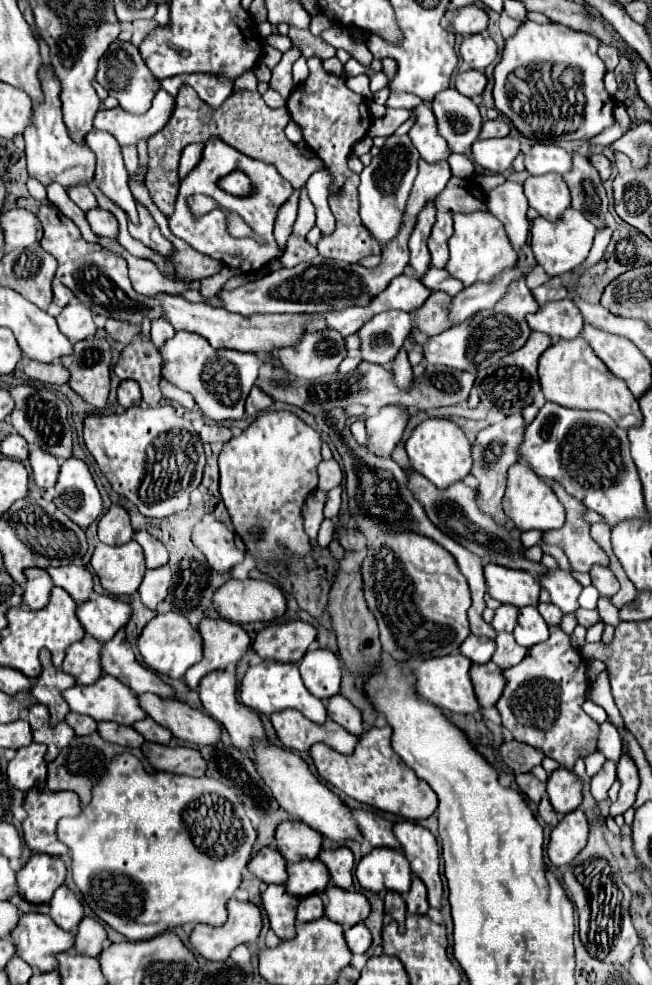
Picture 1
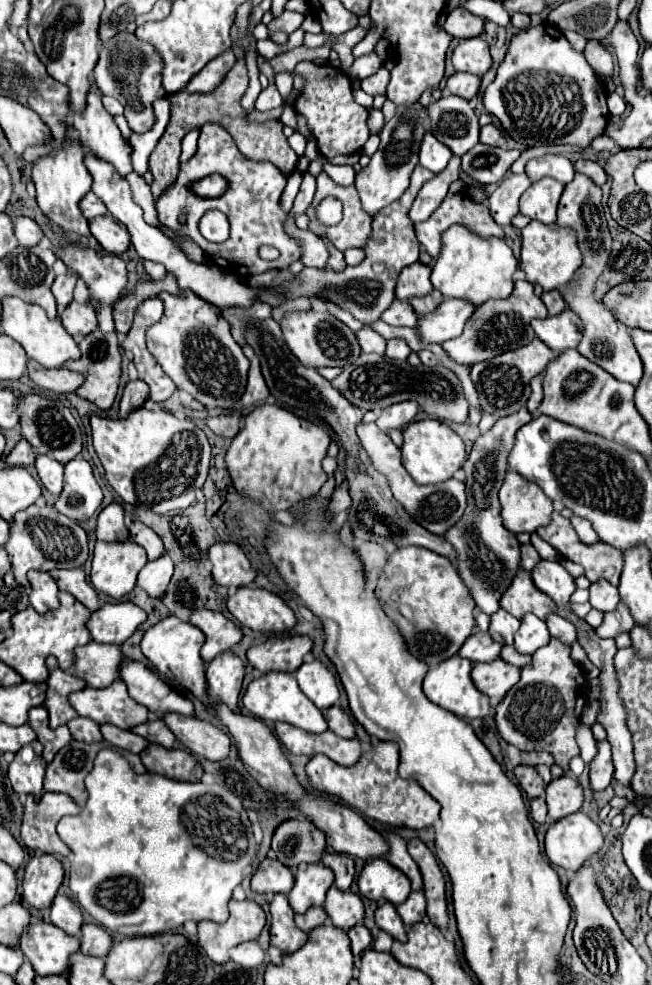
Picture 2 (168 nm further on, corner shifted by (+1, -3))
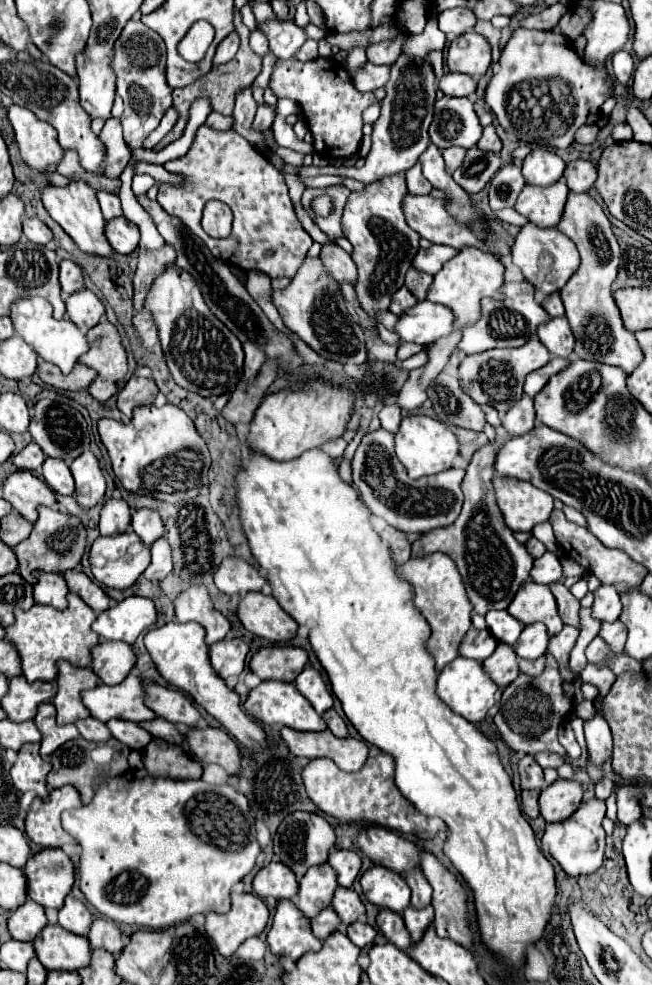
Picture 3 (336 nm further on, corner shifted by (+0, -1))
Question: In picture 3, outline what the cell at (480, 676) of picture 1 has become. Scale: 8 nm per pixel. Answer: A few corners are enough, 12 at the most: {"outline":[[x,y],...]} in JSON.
{"outline":[[497,645],[483,667],[499,687],[521,673],[513,647]]}

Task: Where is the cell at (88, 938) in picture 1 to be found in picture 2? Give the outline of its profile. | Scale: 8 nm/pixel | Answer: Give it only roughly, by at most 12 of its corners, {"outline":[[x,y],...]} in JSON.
{"outline":[[82,925],[84,955],[104,959],[112,947],[100,925]]}

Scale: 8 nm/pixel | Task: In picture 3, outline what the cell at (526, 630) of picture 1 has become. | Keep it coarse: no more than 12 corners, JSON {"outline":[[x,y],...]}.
{"outline":[[533,623],[515,643],[517,657],[533,661],[549,645],[545,625]]}

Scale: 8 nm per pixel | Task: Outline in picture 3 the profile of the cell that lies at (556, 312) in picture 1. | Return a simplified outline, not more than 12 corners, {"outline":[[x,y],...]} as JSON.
{"outline":[[565,317],[537,331],[555,357],[569,357],[575,337]]}

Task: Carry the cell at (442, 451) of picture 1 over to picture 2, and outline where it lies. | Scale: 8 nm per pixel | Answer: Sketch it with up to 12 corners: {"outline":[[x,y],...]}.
{"outline":[[444,421],[404,431],[402,465],[416,483],[448,481],[466,449]]}

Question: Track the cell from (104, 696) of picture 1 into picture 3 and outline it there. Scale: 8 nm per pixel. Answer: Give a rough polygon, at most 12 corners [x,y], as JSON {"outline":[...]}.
{"outline":[[129,675],[113,687],[81,695],[103,723],[155,719],[145,705],[143,681]]}

